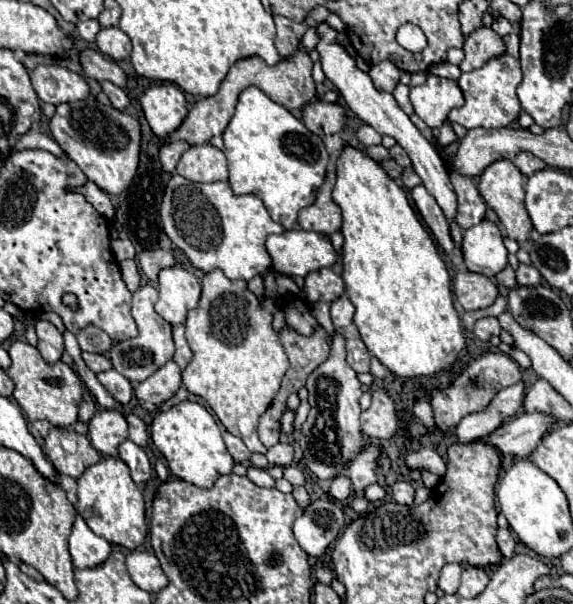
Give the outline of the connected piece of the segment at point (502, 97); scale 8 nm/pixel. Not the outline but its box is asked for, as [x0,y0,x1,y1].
[449,53,521,129]

